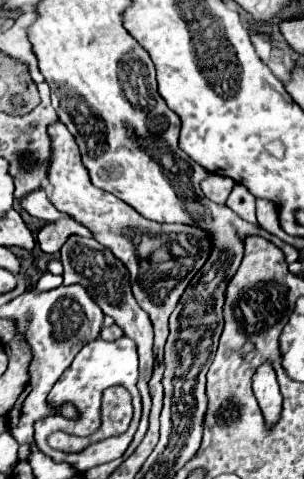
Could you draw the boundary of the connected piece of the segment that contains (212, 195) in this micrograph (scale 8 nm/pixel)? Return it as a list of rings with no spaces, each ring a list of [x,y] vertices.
[[[211,173],[207,179],[201,181],[201,191],[207,199],[219,203],[219,205],[225,205],[229,193],[233,189],[233,181],[229,177],[223,177],[223,175],[215,175]]]

